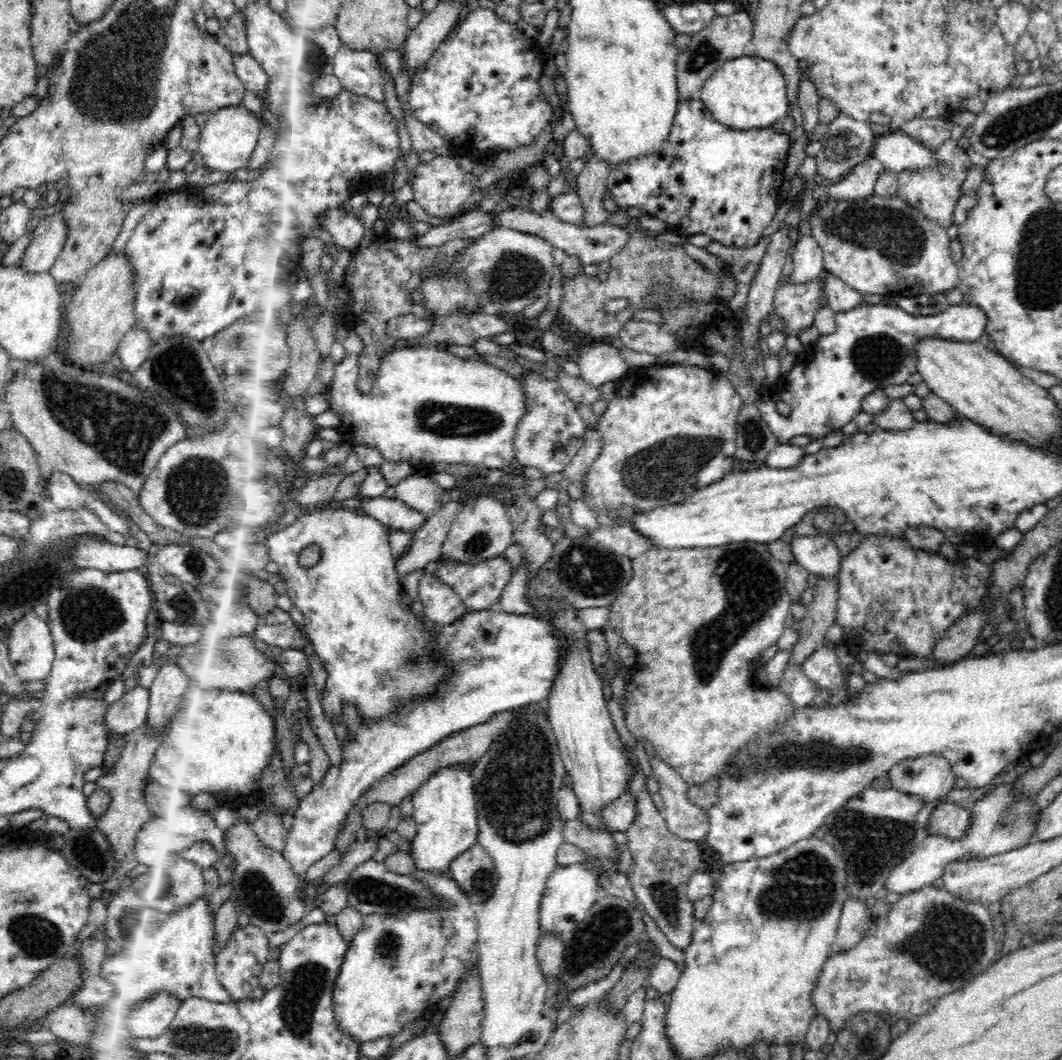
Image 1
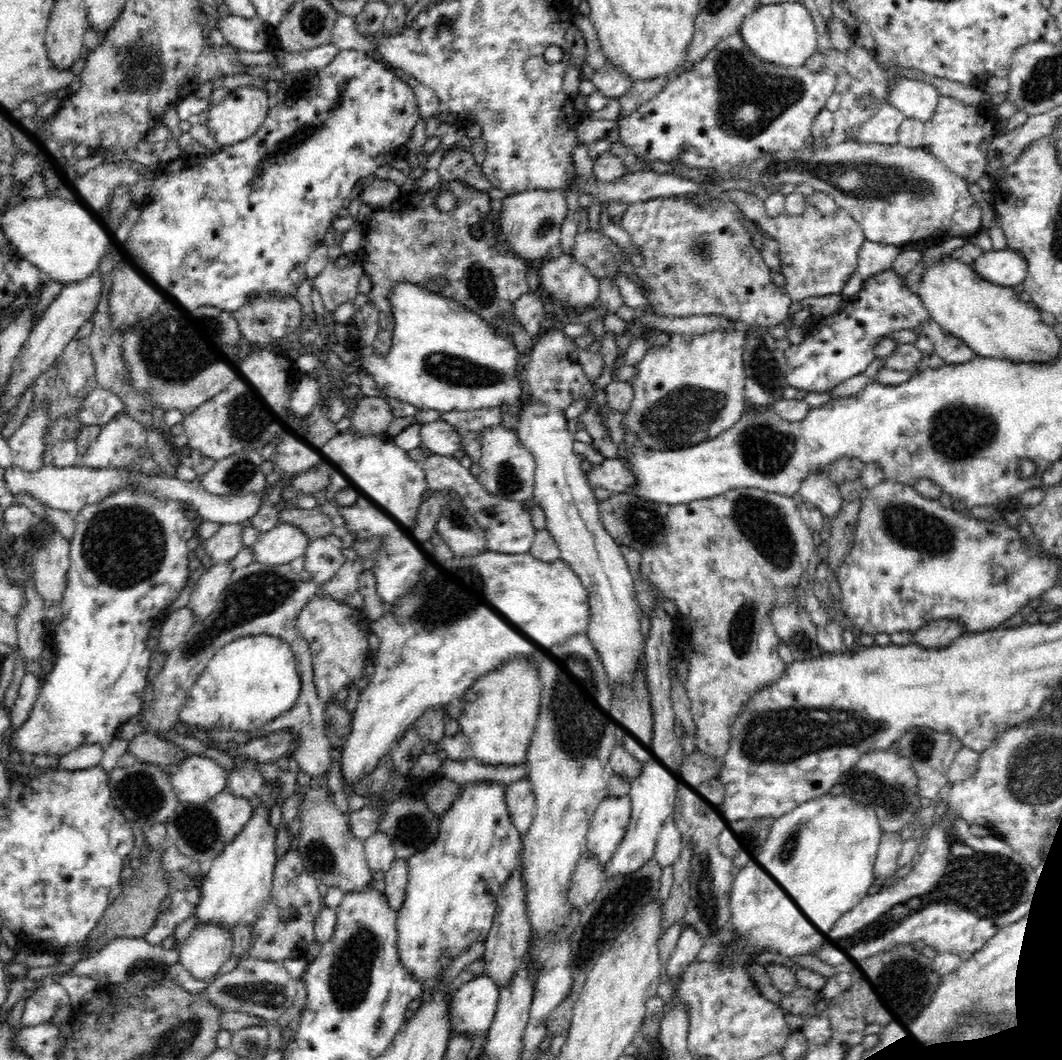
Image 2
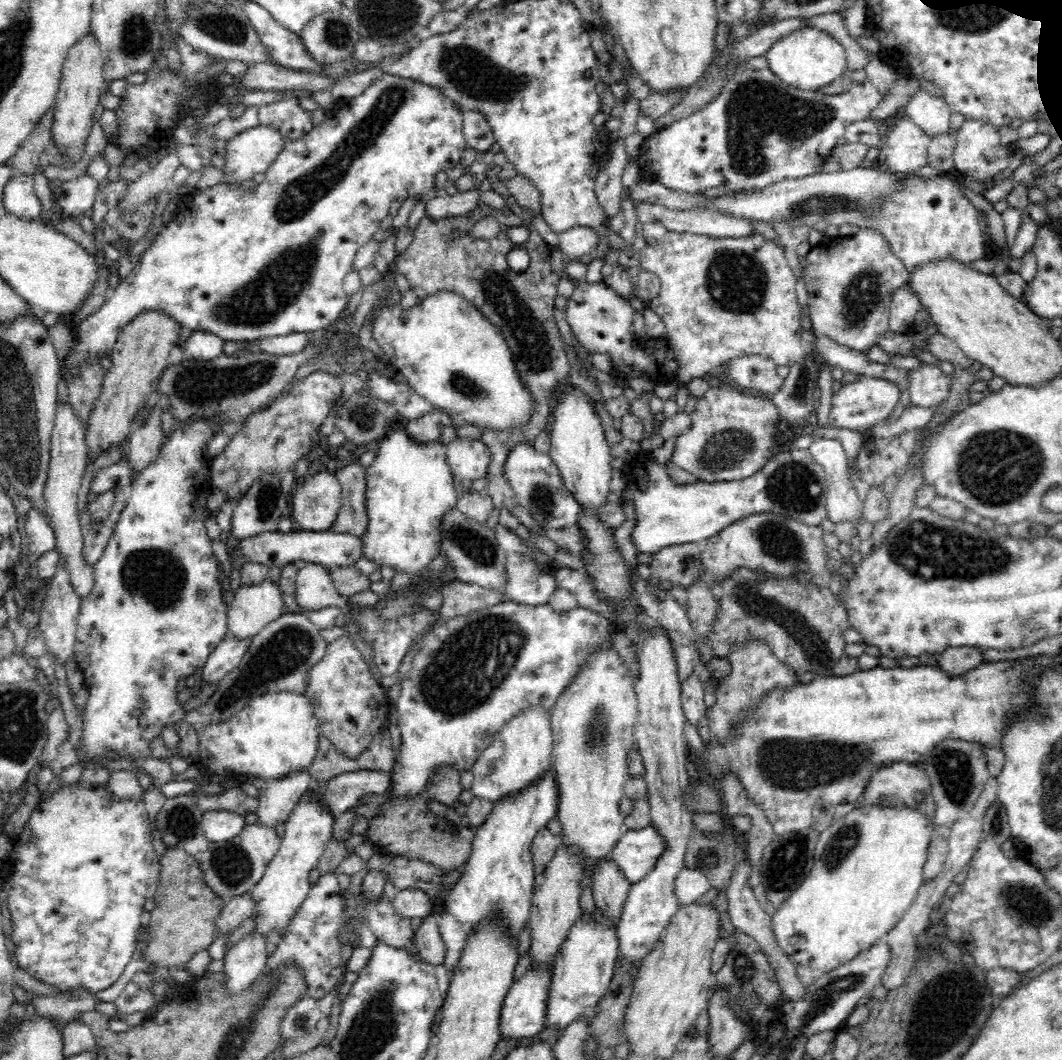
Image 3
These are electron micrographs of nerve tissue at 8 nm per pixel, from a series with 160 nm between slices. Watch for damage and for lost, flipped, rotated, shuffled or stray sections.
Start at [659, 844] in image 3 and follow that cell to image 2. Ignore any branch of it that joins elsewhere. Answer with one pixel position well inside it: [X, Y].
[608, 827]

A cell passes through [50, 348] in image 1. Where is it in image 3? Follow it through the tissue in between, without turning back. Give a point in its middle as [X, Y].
[52, 272]

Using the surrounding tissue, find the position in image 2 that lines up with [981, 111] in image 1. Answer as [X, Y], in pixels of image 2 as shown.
[1004, 70]

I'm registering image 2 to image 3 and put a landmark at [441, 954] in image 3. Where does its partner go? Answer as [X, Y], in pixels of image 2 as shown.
[412, 920]

